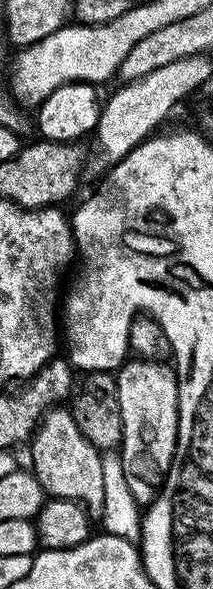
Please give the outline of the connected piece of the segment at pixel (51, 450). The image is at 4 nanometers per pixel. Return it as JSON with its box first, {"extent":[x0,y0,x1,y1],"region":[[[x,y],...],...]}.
{"extent":[30,408,104,512],"region":[[[53,408],[44,415],[44,421],[30,439],[32,446],[31,469],[40,482],[45,495],[52,498],[70,498],[89,511],[98,512],[104,507],[102,492],[102,454],[78,432],[71,409]]]}

